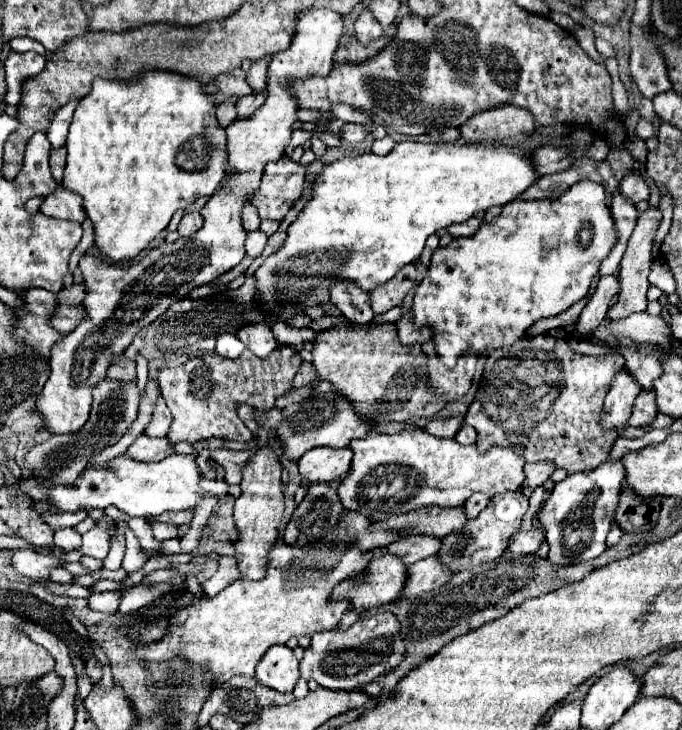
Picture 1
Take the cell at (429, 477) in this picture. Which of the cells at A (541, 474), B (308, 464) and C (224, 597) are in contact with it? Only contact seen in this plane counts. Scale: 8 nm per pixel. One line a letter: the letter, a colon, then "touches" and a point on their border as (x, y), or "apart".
A: touches (524, 475)
B: touches (350, 464)
C: touches (360, 514)

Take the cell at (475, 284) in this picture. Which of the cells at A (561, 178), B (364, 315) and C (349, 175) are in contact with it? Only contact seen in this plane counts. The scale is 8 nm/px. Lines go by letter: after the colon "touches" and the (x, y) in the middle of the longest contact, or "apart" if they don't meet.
A: touches (548, 198)
B: apart
C: touches (509, 202)

